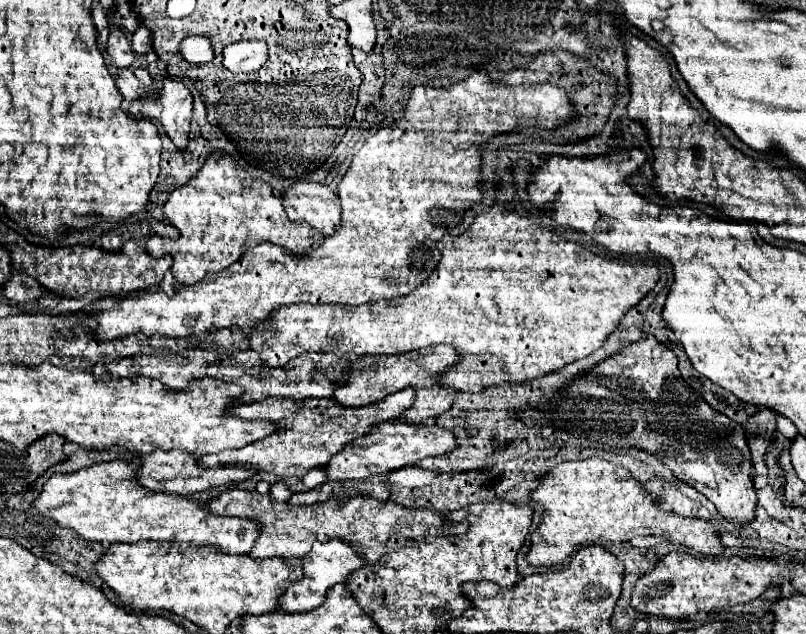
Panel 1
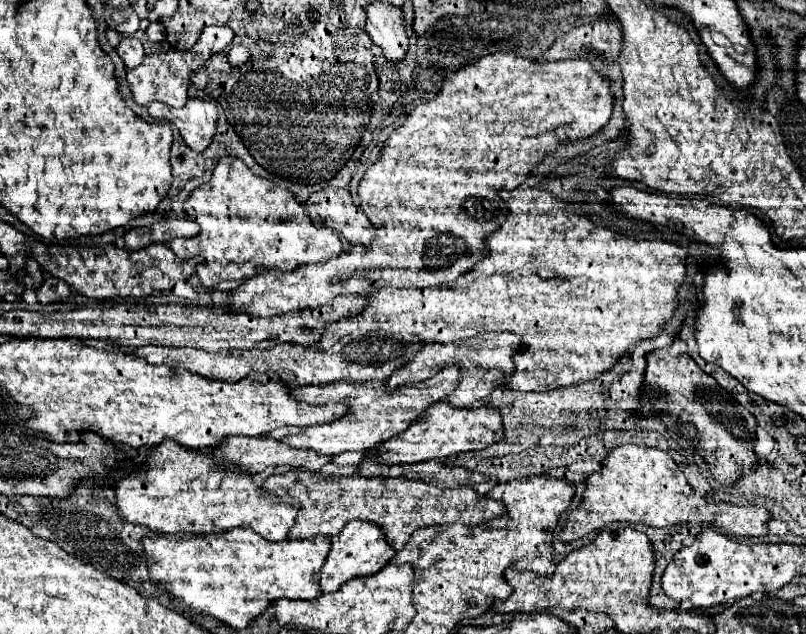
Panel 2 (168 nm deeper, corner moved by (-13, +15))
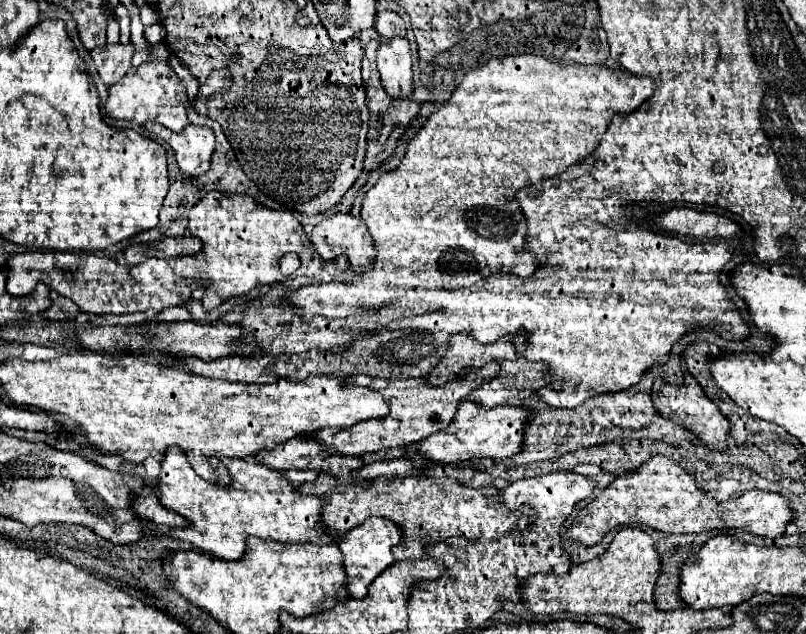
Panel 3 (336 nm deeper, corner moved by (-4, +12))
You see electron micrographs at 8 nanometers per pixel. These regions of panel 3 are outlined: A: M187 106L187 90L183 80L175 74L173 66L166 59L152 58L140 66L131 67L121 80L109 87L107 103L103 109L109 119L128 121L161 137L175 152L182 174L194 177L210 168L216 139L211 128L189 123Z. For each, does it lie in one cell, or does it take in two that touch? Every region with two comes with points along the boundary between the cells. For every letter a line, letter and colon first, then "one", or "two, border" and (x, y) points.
A: two, border (189, 124), (179, 132), (169, 130), (161, 123), (152, 120), (149, 120), (144, 126)

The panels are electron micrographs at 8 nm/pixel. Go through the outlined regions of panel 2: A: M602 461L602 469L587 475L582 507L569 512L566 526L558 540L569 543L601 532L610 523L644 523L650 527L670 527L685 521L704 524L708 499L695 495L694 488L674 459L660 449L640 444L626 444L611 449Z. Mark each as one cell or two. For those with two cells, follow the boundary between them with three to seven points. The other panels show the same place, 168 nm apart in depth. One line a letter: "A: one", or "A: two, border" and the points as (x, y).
A: one

